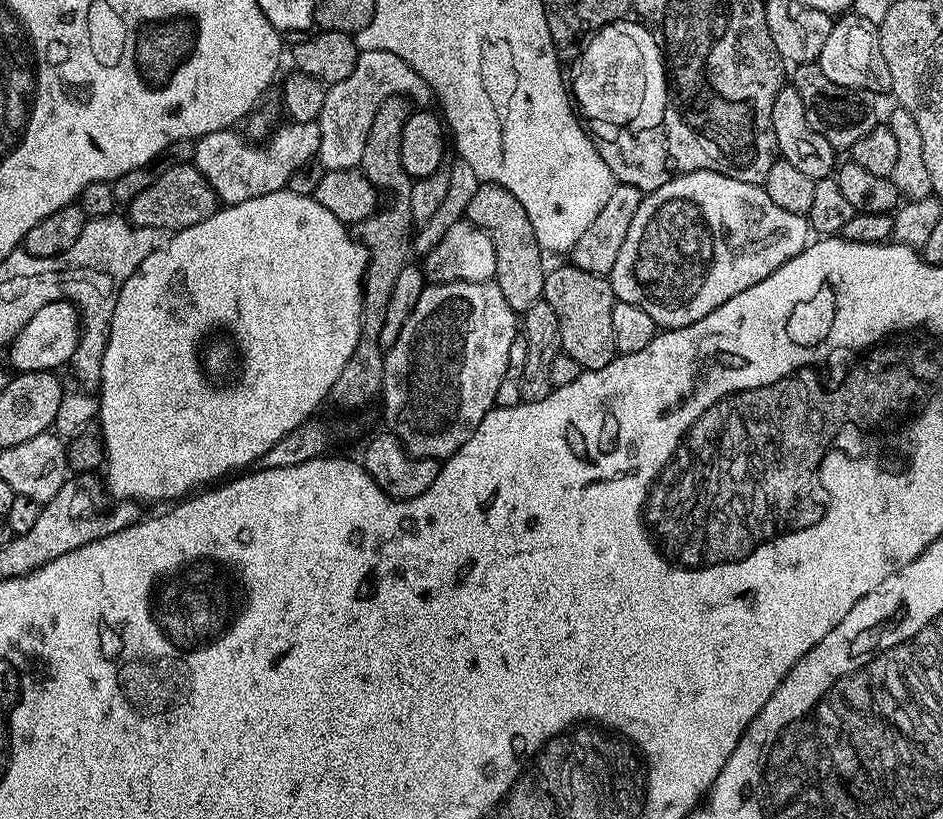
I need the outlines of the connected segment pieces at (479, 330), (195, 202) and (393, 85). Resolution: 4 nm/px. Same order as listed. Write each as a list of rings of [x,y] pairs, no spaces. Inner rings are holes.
[[[446,282],[445,284],[428,284],[422,290],[422,298],[418,298],[418,306],[406,318],[406,326],[402,326],[402,334],[394,342],[392,348],[387,349],[384,357],[384,420],[387,431],[391,432],[411,456],[419,456],[421,460],[445,461],[452,456],[474,434],[478,422],[486,418],[486,414],[496,403],[498,386],[502,383],[502,374],[506,374],[506,366],[510,358],[510,342],[518,334],[518,313],[502,298],[502,290],[494,282]]]
[[[176,162],[171,165],[165,172],[161,171],[157,175],[154,182],[150,182],[150,186],[146,186],[146,190],[142,190],[142,194],[138,194],[138,198],[134,198],[126,205],[126,216],[132,224],[138,227],[158,227],[169,234],[186,230],[186,226],[198,226],[198,222],[206,222],[206,218],[210,218],[210,214],[214,214],[218,207],[216,199],[216,191],[210,186],[210,182],[206,182],[206,178],[191,162]]]
[[[386,50],[360,52],[354,62],[354,70],[350,70],[350,75],[342,78],[342,82],[331,85],[326,91],[326,102],[322,102],[318,121],[320,141],[316,151],[320,167],[330,172],[359,168],[362,149],[366,146],[366,138],[370,134],[370,122],[374,122],[374,114],[378,114],[378,106],[382,106],[382,102],[386,102],[392,96],[403,96],[416,106],[427,105],[424,103],[433,99],[427,82],[409,64],[402,62],[402,58],[398,58],[398,54],[386,54]]]

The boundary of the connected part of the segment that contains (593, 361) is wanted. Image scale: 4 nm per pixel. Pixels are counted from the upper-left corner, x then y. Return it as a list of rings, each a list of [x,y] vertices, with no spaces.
[[[564,262],[561,268],[556,268],[547,273],[544,278],[544,295],[542,297],[547,304],[554,306],[554,314],[558,314],[558,326],[560,327],[560,347],[574,362],[578,362],[581,369],[593,372],[602,370],[602,366],[616,359],[618,353],[614,346],[614,306],[617,299],[612,289],[611,279],[596,276],[593,272],[587,272],[576,268],[571,262]]]

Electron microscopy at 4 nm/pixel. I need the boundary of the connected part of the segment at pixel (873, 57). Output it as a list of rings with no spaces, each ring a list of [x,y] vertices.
[[[855,14],[841,15],[832,25],[830,38],[826,38],[826,43],[822,46],[818,63],[822,74],[826,74],[830,82],[838,82],[838,86],[873,94],[891,93],[890,66],[882,55],[880,26],[870,22],[870,18]]]

